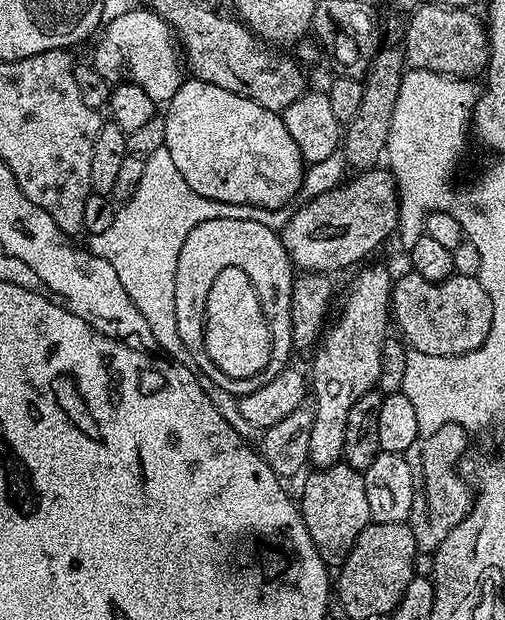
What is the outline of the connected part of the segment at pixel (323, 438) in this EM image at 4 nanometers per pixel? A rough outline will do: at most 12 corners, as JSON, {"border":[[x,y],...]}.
{"border":[[384,265],[355,270],[312,361],[308,459],[341,464],[350,407],[377,388]]}

